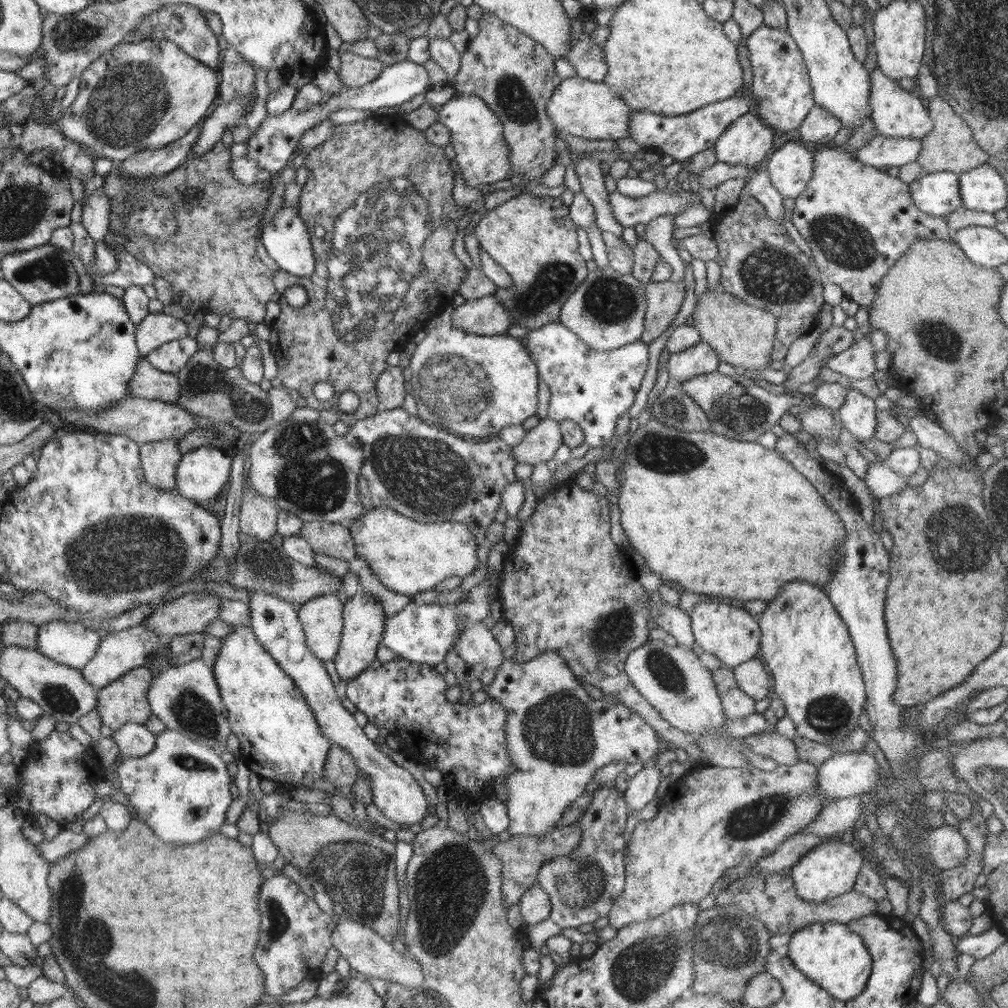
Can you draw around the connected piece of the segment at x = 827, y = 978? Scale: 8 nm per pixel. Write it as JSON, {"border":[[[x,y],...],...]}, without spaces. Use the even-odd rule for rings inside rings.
{"border":[[[832,921],[809,924],[790,937],[787,947],[794,967],[836,1000],[848,1002],[864,992],[872,973],[872,957],[862,938],[847,925]]]}

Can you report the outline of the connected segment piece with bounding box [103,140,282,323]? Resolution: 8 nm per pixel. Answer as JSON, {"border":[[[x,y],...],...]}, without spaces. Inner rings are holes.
{"border":[[[222,140],[218,141],[218,143],[214,145],[214,148],[208,151],[206,155],[194,157],[186,162],[185,165],[182,164],[182,166],[176,167],[172,172],[168,172],[168,196],[164,198],[164,195],[160,196],[160,192],[156,192],[156,190],[152,188],[152,182],[154,182],[154,180],[135,180],[135,178],[131,178],[131,176],[121,176],[119,168],[122,162],[116,161],[108,176],[104,176],[105,183],[103,184],[103,189],[108,195],[110,202],[112,202],[112,220],[116,218],[116,220],[118,220],[118,232],[124,232],[124,249],[138,260],[144,262],[144,264],[147,264],[147,266],[153,270],[156,277],[166,280],[166,282],[172,286],[172,299],[174,303],[178,304],[178,306],[182,306],[187,312],[192,312],[189,309],[191,304],[198,304],[200,311],[204,314],[226,314],[226,316],[230,316],[231,319],[241,318],[246,320],[247,323],[264,322],[263,318],[266,316],[266,303],[282,298],[282,295],[280,295],[276,287],[274,287],[273,276],[275,272],[268,269],[268,267],[260,261],[256,253],[256,242],[260,236],[260,233],[258,233],[258,228],[260,228],[258,222],[264,218],[267,211],[266,207],[269,204],[268,198],[270,198],[272,194],[273,183],[272,181],[263,181],[253,183],[252,185],[244,185],[240,183],[240,181],[237,181],[232,174],[232,169],[230,169],[231,162],[232,148],[226,148]],[[252,209],[254,210],[254,215],[249,219],[242,218],[242,212],[244,212],[244,210]],[[128,236],[137,236],[137,240],[132,242],[132,240],[128,240]]]}

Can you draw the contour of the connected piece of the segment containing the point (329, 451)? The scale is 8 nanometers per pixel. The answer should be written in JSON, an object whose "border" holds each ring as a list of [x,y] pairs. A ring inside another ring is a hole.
{"border":[[[296,407],[294,412],[280,424],[272,423],[263,433],[260,434],[259,438],[250,445],[250,471],[248,475],[248,480],[250,480],[250,486],[254,489],[256,494],[262,496],[262,498],[268,498],[276,502],[276,506],[279,511],[286,511],[298,516],[303,523],[308,523],[311,521],[327,521],[330,523],[348,523],[356,518],[360,518],[362,514],[366,512],[366,508],[362,507],[360,500],[358,500],[357,494],[357,483],[360,476],[360,471],[364,462],[364,455],[360,449],[354,448],[351,444],[346,442],[343,436],[339,436],[336,431],[334,431],[333,426],[326,423],[322,417],[320,417],[319,412],[310,407]]]}

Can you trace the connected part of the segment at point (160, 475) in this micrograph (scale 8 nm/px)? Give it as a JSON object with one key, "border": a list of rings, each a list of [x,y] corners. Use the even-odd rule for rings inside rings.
{"border":[[[179,439],[139,445],[143,475],[151,488],[158,488],[162,492],[176,489],[176,467],[182,455]]]}

